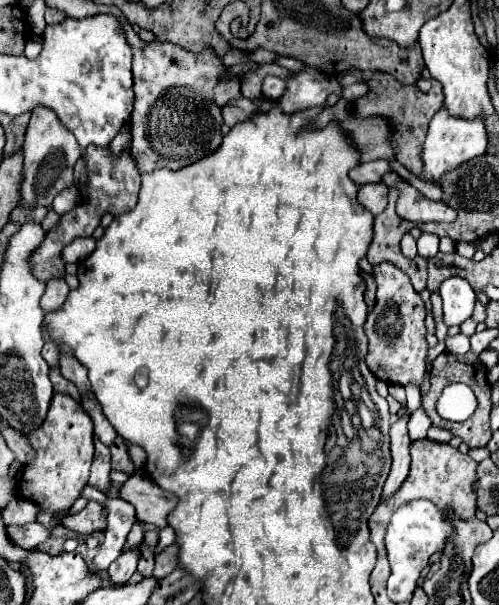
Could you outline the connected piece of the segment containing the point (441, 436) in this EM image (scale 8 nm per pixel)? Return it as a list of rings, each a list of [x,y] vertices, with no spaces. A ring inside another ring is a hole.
[[[430,426],[430,430],[428,430],[428,436],[426,436],[426,438],[428,438],[428,440],[432,440],[432,442],[450,442],[452,432],[450,432],[450,430],[444,430],[444,428]]]

